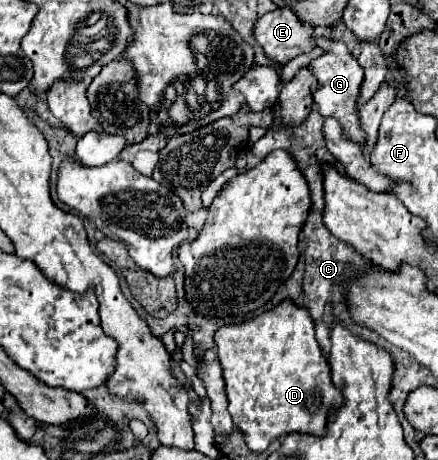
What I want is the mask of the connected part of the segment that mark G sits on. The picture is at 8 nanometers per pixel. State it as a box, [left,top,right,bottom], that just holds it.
[310,38,366,146]

